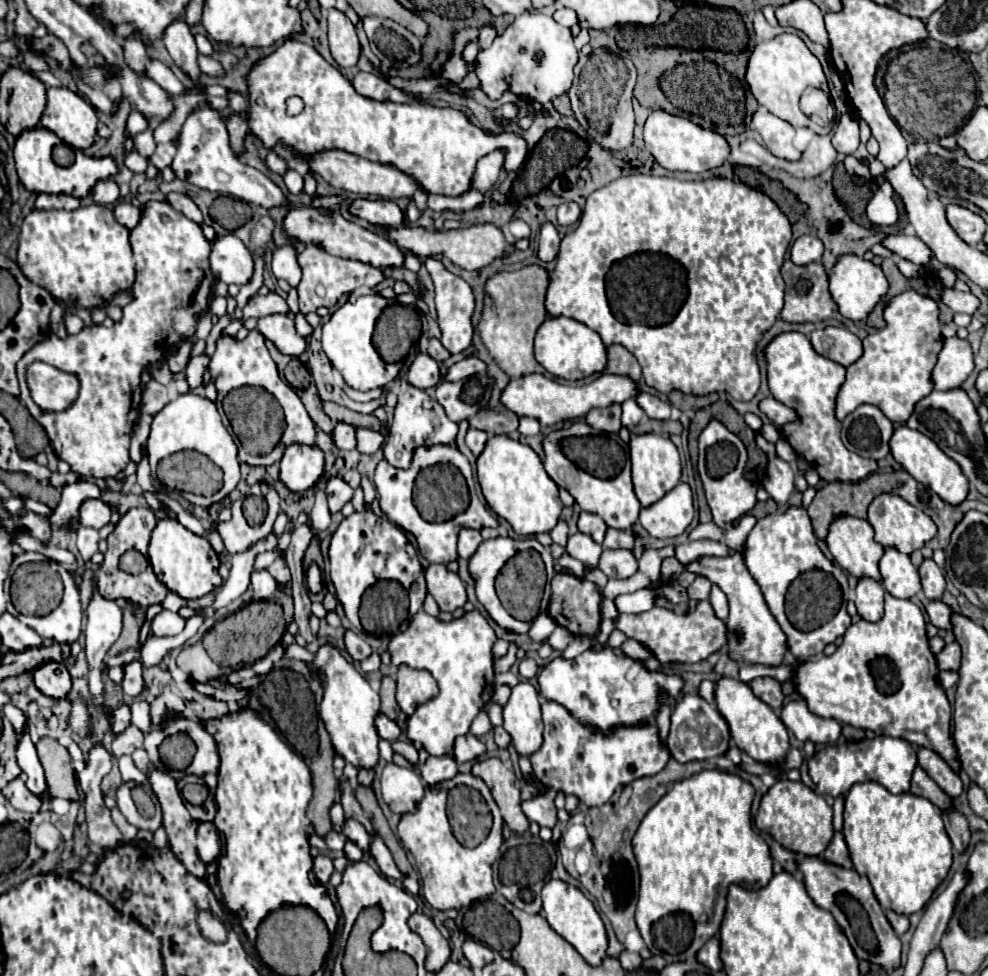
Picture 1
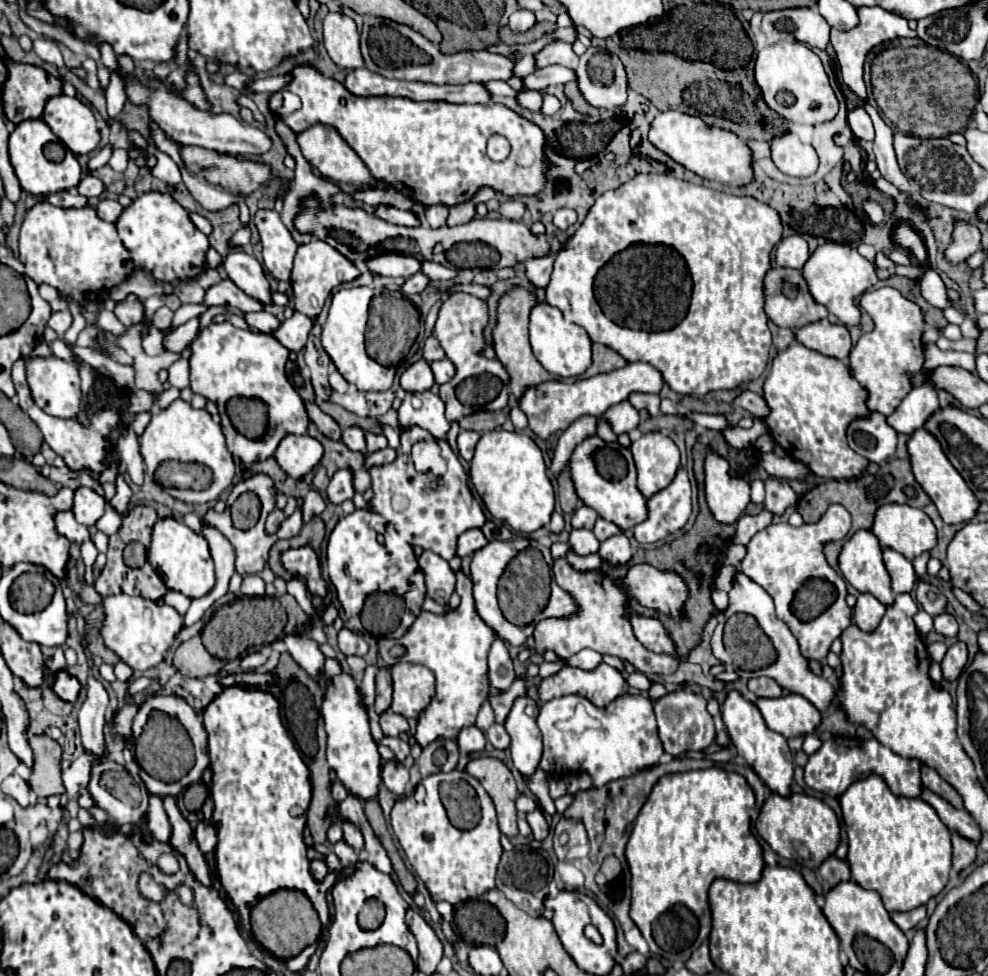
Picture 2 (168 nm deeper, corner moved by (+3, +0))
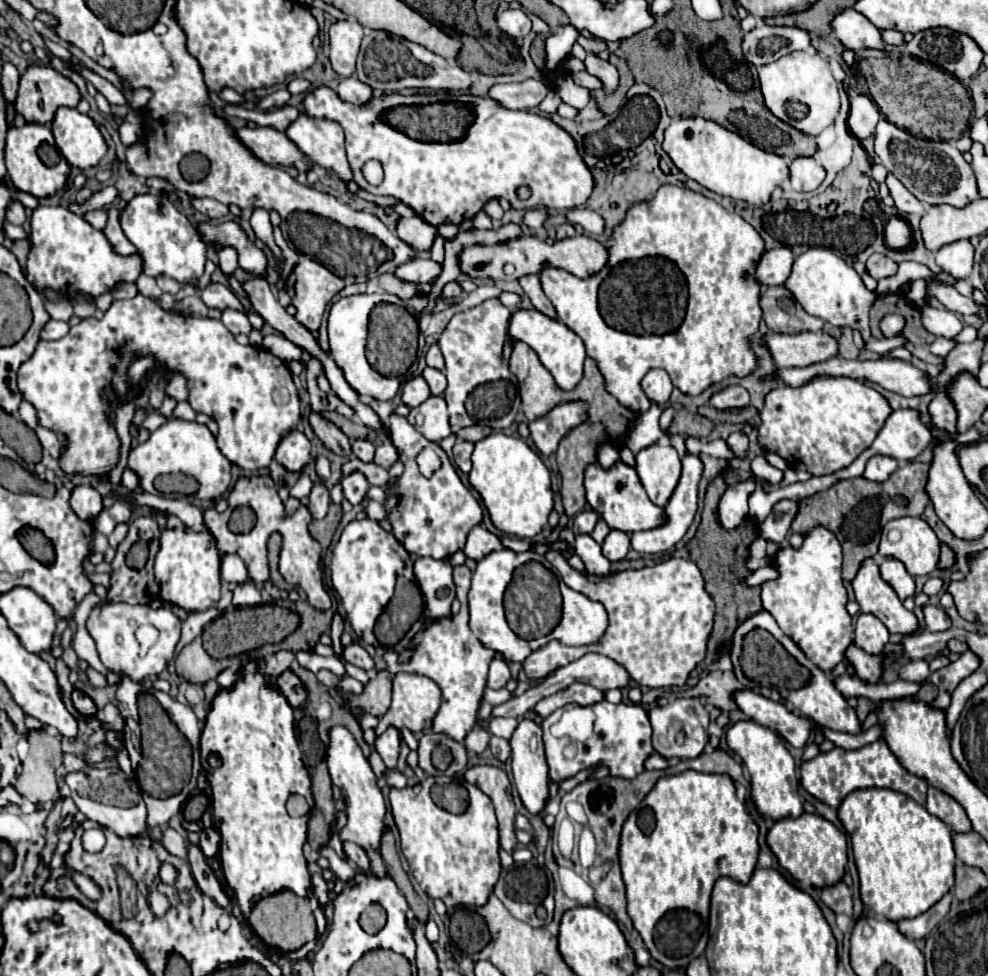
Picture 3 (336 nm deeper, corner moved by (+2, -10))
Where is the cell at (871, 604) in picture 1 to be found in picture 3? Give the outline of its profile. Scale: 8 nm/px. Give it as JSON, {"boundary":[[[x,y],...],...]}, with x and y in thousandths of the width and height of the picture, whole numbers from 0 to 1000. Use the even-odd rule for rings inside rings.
{"boundary":[[[870,628],[866,634],[866,644],[864,644],[864,661],[874,665],[877,669],[891,669],[895,661],[899,659],[901,649],[895,642],[895,638],[883,630],[883,628]]]}

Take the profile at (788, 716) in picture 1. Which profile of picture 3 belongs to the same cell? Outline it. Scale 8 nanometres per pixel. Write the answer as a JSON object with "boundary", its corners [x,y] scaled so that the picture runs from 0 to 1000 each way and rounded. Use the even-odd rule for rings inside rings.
{"boundary":[[[759,706],[743,710],[743,718],[761,739],[785,749],[802,765],[816,763],[816,759],[822,751],[822,739],[812,733],[806,733],[794,720],[779,718]]]}

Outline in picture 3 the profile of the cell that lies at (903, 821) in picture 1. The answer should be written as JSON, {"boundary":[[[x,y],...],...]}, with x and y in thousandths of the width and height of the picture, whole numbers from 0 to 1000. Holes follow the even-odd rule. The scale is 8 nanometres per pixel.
{"boundary":[[[868,808],[864,813],[860,813],[852,825],[848,827],[848,837],[856,849],[856,853],[860,856],[862,860],[862,872],[864,872],[864,884],[866,884],[866,890],[868,890],[868,899],[870,899],[870,919],[872,919],[872,925],[874,929],[885,935],[885,938],[895,938],[897,942],[901,944],[911,944],[911,942],[923,942],[935,933],[939,933],[945,925],[949,925],[966,907],[966,880],[968,880],[968,874],[966,874],[966,868],[964,868],[964,851],[962,847],[951,841],[949,837],[941,835],[933,825],[929,825],[927,821],[923,821],[921,817],[917,817],[915,813],[909,813],[909,810],[903,810],[903,808]]]}

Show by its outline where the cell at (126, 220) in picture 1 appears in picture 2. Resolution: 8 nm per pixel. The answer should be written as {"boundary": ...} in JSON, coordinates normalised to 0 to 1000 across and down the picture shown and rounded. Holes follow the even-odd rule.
{"boundary":[[[102,204],[96,212],[98,220],[104,224],[104,226],[110,226],[110,228],[116,228],[118,222],[122,220],[124,212],[118,208],[118,206],[112,206],[112,204]]]}

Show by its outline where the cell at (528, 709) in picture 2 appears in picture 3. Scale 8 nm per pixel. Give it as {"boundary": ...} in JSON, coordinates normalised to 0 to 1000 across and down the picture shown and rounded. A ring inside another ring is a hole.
{"boundary":[[[528,737],[516,757],[518,765],[519,803],[524,808],[524,815],[534,829],[534,833],[549,833],[555,819],[555,784],[551,778],[551,763],[549,763],[549,747],[536,737]]]}

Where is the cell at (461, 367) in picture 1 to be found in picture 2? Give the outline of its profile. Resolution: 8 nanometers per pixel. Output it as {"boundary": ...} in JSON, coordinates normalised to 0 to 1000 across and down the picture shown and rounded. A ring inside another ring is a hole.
{"boundary":[[[446,368],[446,370],[438,370],[436,372],[436,380],[440,384],[440,392],[448,394],[459,386],[461,376],[459,376],[459,372],[454,372],[454,368]]]}

